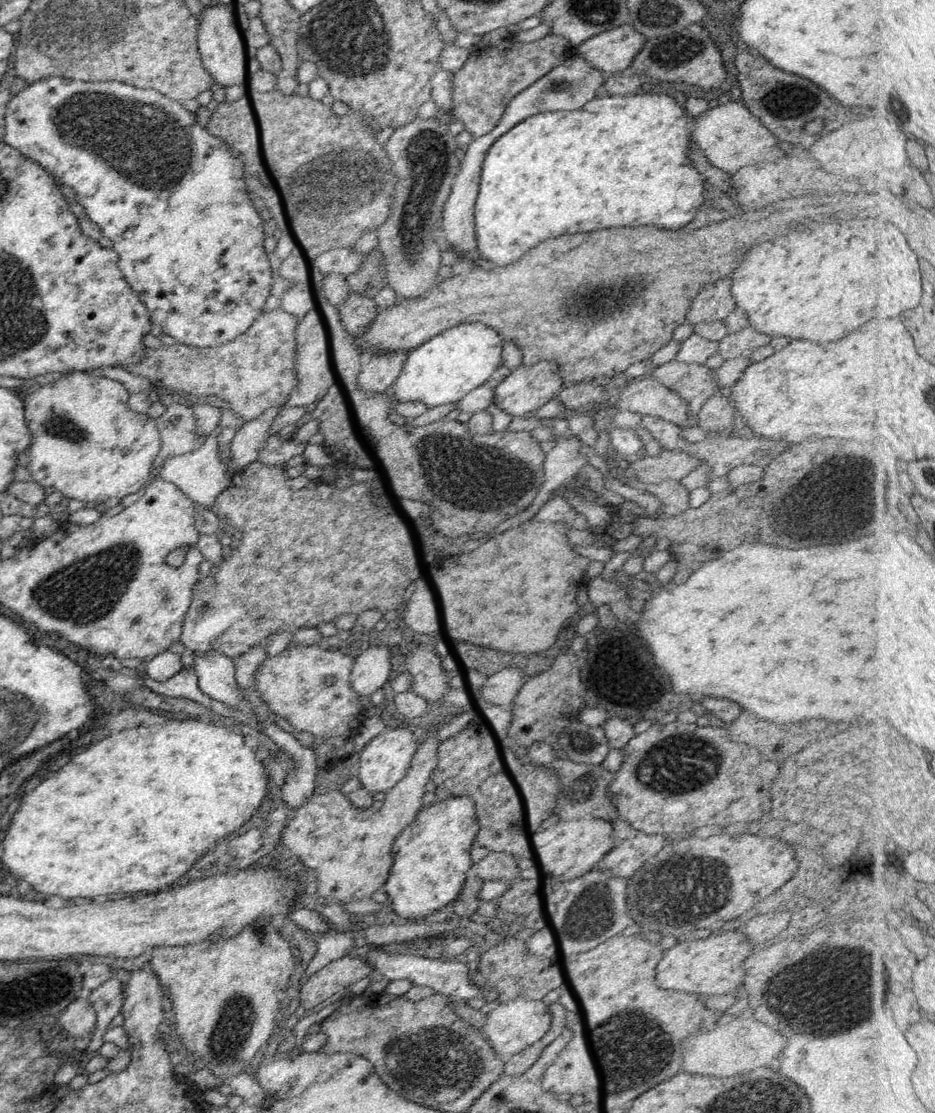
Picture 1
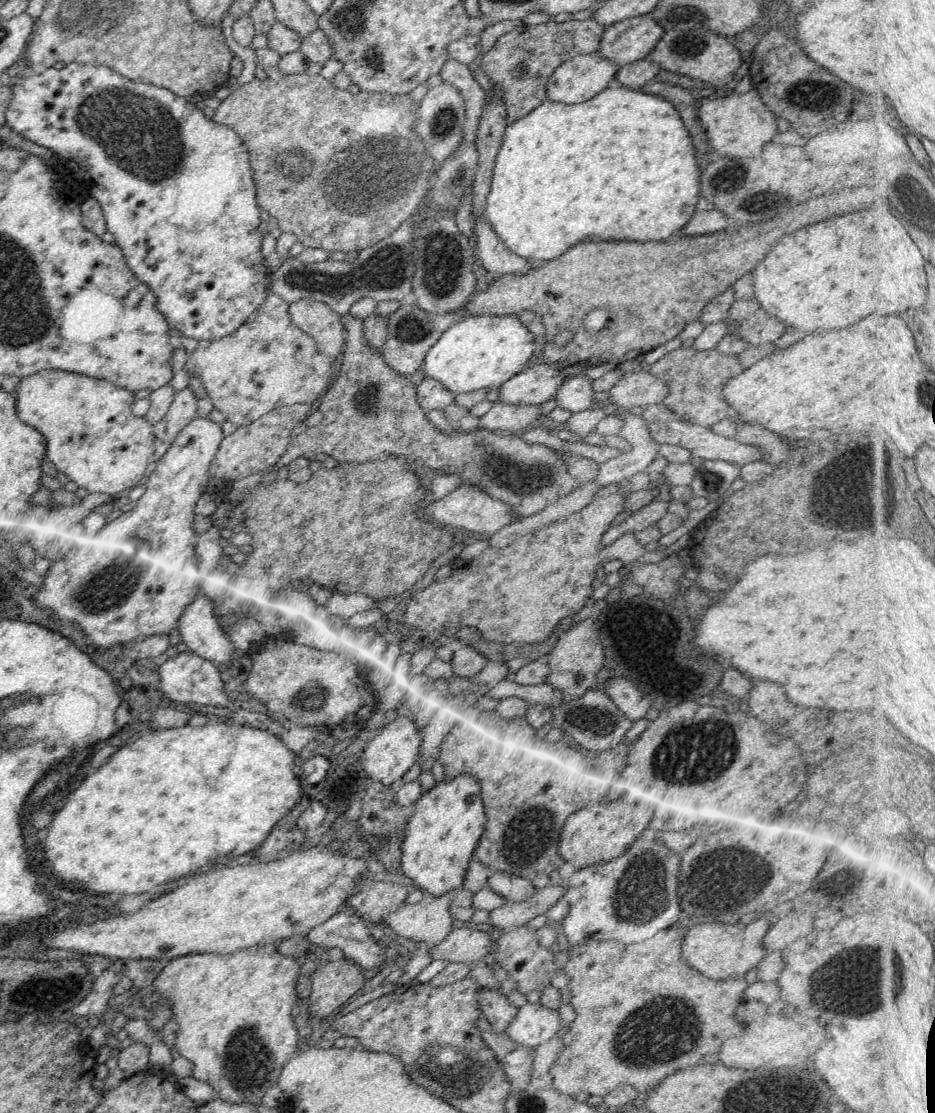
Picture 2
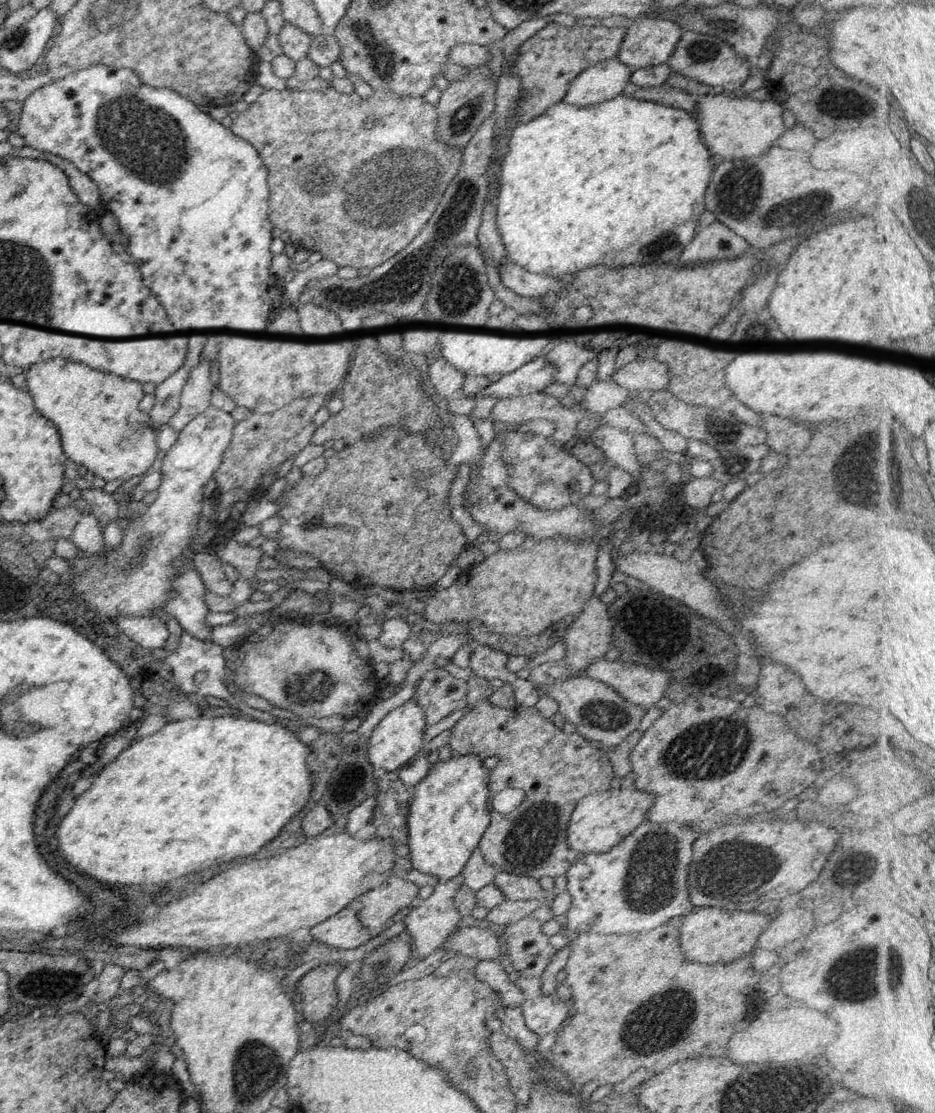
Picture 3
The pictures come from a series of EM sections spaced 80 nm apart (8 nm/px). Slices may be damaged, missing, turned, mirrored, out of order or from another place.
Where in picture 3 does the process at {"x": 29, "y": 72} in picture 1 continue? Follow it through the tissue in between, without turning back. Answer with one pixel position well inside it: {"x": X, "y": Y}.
{"x": 156, "y": 21}

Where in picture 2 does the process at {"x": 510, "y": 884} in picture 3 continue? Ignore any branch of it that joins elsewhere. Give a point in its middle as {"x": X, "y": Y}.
{"x": 512, "y": 888}

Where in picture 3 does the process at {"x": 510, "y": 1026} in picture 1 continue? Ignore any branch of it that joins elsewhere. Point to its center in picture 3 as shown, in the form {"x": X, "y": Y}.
{"x": 543, "y": 1013}

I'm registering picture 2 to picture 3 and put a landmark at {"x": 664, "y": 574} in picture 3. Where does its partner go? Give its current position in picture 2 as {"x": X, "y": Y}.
{"x": 659, "y": 578}

